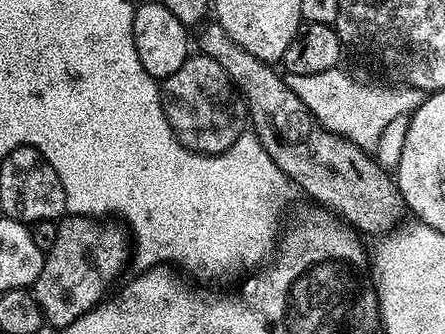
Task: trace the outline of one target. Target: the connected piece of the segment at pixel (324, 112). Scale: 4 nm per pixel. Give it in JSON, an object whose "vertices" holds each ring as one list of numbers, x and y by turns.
{"vertices":[[329,68,311,75,285,76,286,85,300,96,318,123,326,130,348,138,360,148,372,151,385,127,395,119,409,117,421,107,428,96,427,90,411,85,387,85,388,87,372,87,356,83,343,68]]}

